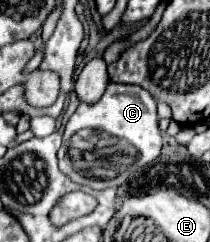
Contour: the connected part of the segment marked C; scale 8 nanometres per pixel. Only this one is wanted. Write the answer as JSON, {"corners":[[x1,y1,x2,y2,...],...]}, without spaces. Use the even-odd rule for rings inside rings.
{"corners":[[110,82,96,104,80,104,64,128,64,140,58,150,60,170,76,184,104,190,104,186,122,186,132,172,158,158,162,134,158,128,156,100,148,90]]}

